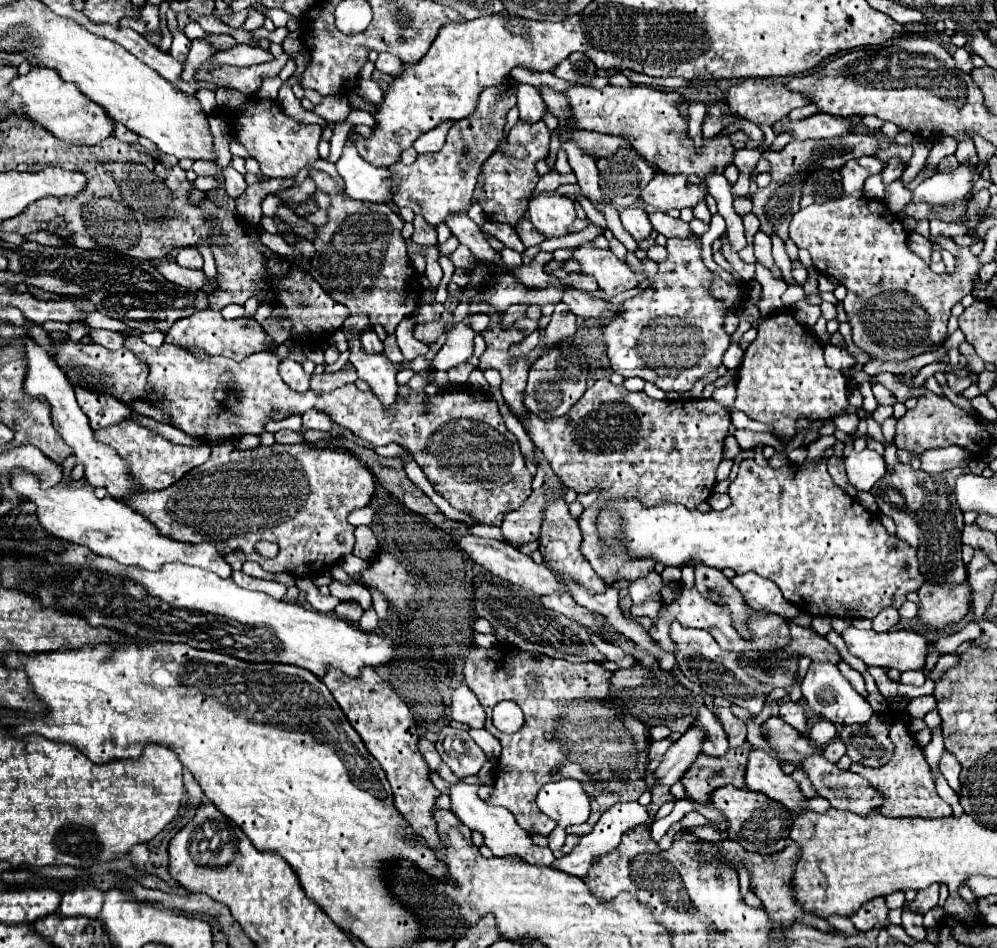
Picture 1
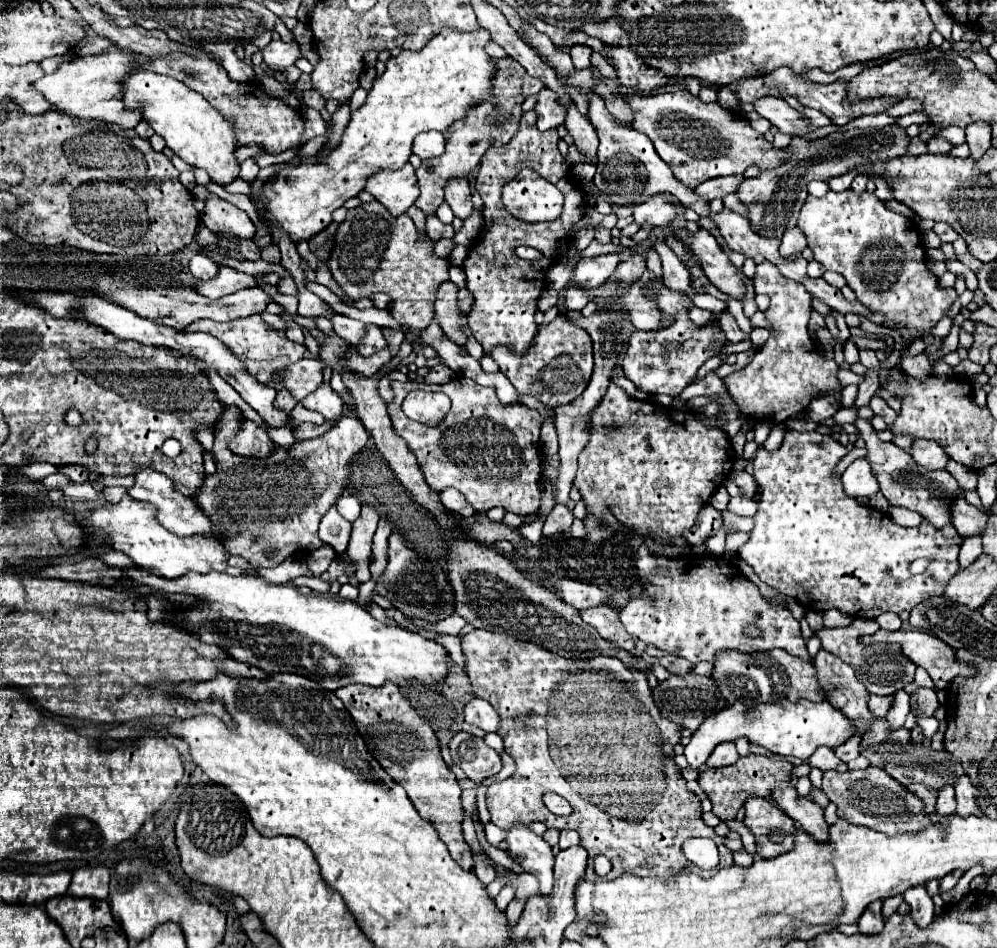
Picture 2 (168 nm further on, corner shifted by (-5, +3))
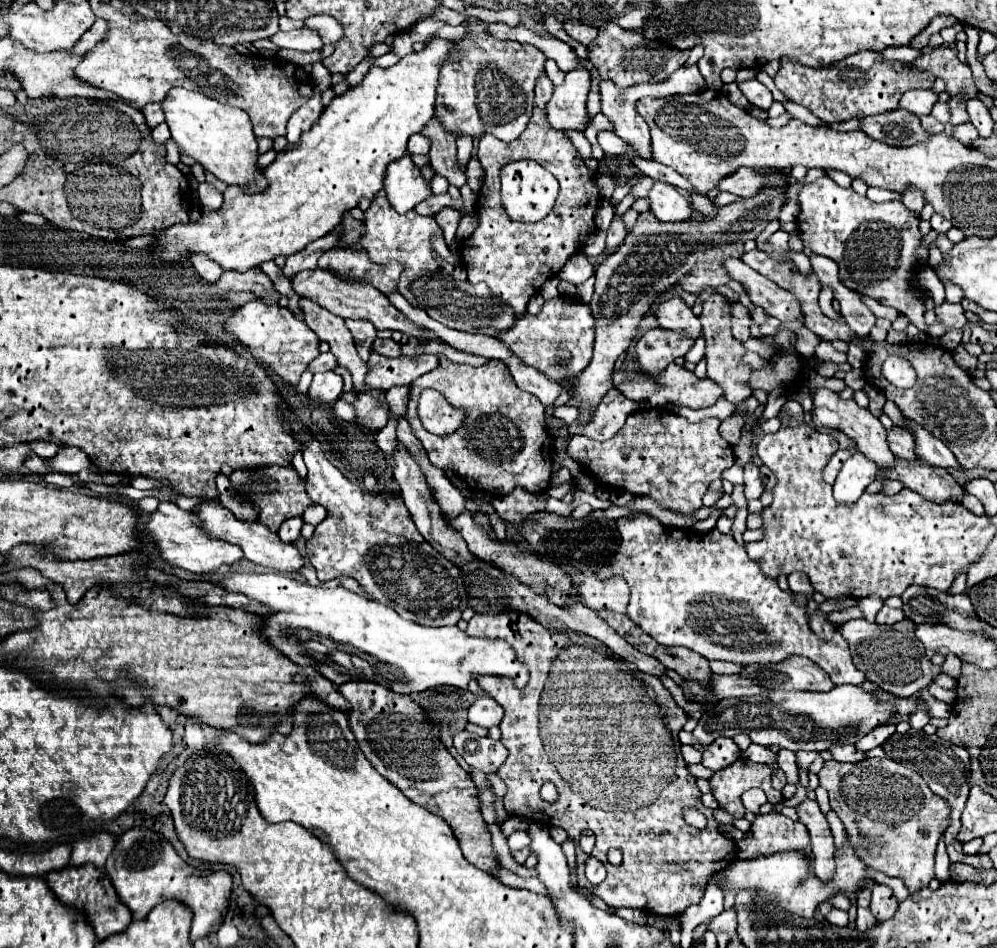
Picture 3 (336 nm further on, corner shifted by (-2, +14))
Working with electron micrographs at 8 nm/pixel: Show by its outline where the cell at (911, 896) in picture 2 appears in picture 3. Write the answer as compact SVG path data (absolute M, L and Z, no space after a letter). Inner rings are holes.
M868 758L856 764L844 764L844 762L830 760L820 770L818 778L820 778L820 786L828 790L830 806L838 814L838 818L844 822L850 842L856 846L856 850L860 850L860 858L864 858L868 866L872 866L874 870L900 878L910 894L926 888L928 882L934 878L936 844L942 838L944 830L950 826L948 802L936 796L918 772L906 768L904 764L892 758ZM864 838L876 840L876 844L864 848L862 846Z

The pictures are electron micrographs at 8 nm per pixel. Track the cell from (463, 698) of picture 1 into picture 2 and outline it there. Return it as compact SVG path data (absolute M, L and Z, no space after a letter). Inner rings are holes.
M473 697L467 705L465 705L465 721L471 725L481 727L483 731L497 731L499 729L499 715L495 713L495 709L483 701Z

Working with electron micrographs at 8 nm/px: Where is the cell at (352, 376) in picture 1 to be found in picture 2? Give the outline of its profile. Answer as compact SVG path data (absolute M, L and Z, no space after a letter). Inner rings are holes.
M383 349L381 353L375 353L375 355L371 355L371 357L359 357L357 351L351 351L349 357L347 357L349 369L355 371L355 373L361 373L361 375L365 375L365 377L375 375L385 363L389 363L389 359L391 359L389 349Z

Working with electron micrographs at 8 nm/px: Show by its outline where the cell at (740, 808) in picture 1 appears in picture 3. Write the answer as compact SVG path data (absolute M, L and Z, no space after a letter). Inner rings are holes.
M772 812L758 814L750 836L738 842L738 858L758 858L784 850L798 850L798 854L812 858L812 846L804 824Z

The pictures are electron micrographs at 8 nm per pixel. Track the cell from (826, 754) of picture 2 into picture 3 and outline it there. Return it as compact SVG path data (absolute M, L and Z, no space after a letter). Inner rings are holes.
M832 746L830 752L838 762L860 762L868 758L864 752L856 750L856 746Z

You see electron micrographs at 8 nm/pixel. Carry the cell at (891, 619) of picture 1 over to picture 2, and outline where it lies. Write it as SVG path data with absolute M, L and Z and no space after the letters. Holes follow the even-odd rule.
M881 613L877 619L875 619L877 623L879 623L879 627L881 629L887 629L887 631L897 631L897 629L901 629L901 619L899 619L899 615L895 615L895 613Z

